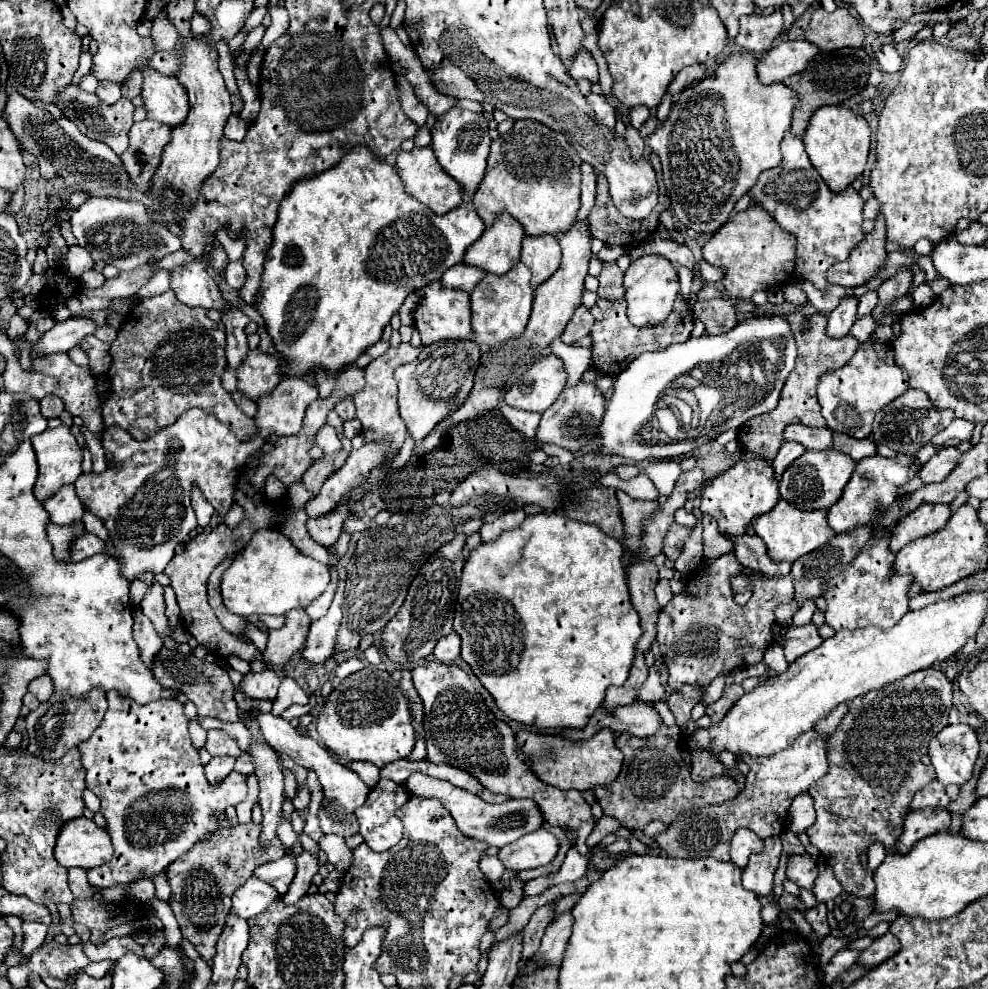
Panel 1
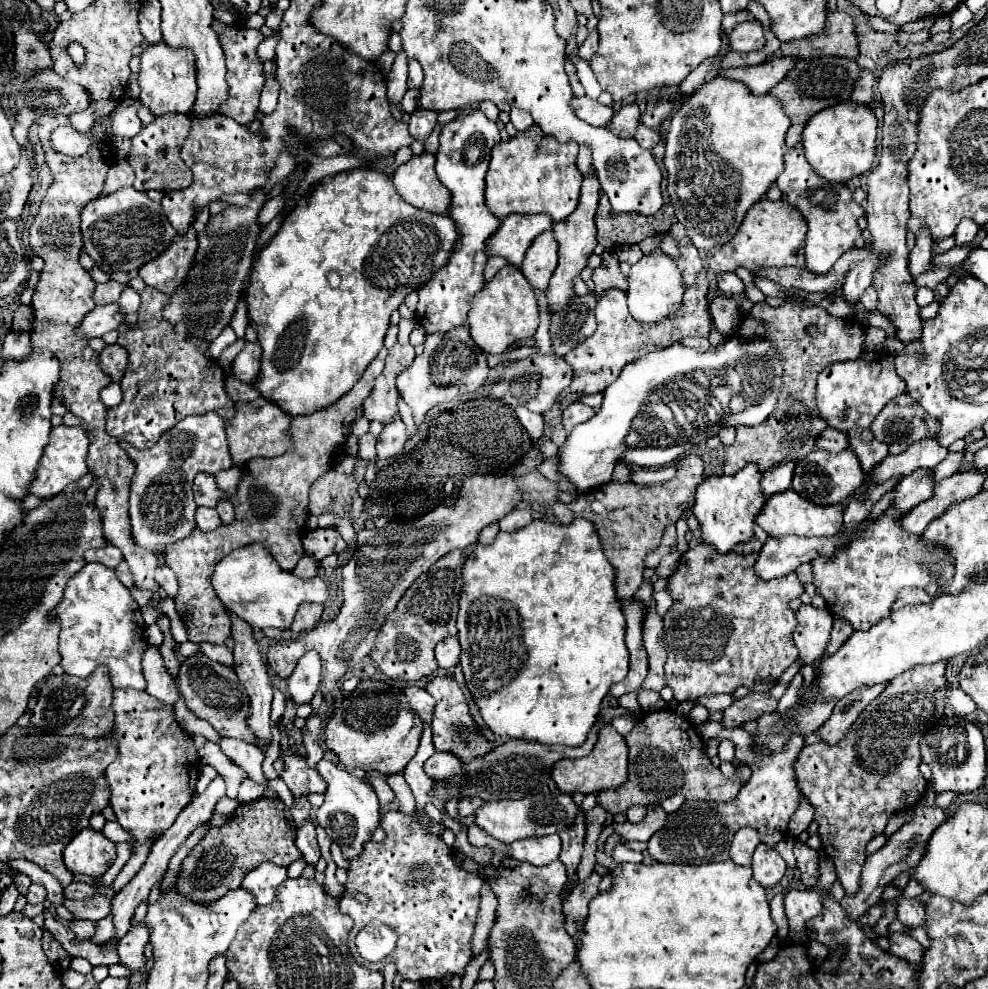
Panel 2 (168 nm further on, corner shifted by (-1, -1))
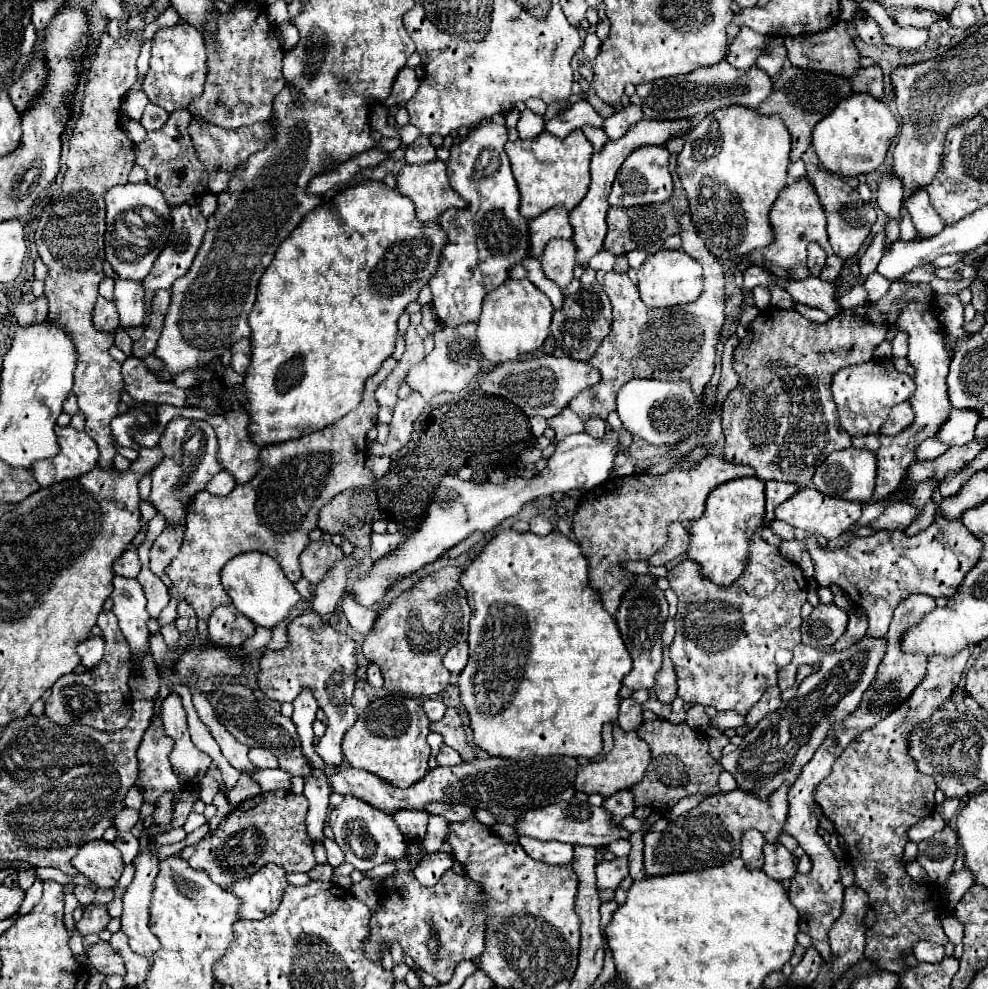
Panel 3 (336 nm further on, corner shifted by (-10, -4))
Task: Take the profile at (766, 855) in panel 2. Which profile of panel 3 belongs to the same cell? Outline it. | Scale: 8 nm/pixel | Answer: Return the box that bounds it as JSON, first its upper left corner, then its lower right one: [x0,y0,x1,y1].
[763,844,797,880]

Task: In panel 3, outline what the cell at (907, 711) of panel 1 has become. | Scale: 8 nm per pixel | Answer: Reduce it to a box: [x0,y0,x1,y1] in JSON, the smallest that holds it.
[815,650,969,972]

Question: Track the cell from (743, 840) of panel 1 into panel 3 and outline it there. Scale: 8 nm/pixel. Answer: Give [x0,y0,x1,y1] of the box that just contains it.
[741,830,765,870]

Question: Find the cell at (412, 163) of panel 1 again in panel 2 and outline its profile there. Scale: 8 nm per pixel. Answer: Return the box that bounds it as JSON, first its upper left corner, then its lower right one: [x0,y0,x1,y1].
[392,153,450,215]

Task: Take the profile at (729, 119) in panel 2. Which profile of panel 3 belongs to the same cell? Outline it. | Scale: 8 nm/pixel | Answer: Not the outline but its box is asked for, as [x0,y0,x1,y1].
[675,104,791,260]

